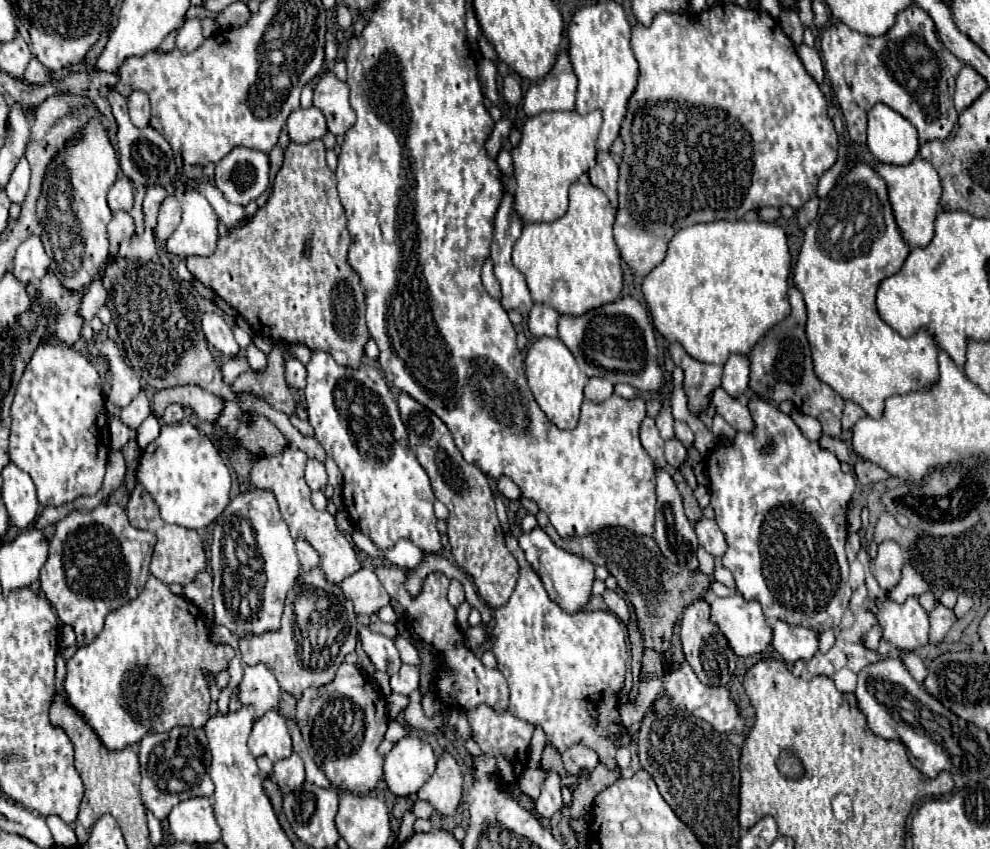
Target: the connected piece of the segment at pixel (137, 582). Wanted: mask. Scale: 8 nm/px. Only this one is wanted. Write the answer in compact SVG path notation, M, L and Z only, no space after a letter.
M101 504L89 514L71 512L67 518L57 522L57 532L49 546L49 558L41 568L41 590L47 596L49 604L55 608L59 620L63 624L73 626L77 634L77 646L91 644L95 636L103 628L103 620L109 612L125 606L145 588L149 576L149 560L153 554L153 534L145 530L137 530L129 524L125 510L117 504Z

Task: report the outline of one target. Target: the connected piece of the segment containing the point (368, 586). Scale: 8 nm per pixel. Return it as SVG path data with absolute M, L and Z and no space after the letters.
M361 568L353 576L345 578L339 588L345 598L353 600L355 614L371 616L373 612L379 612L383 606L389 604L389 594L371 568Z

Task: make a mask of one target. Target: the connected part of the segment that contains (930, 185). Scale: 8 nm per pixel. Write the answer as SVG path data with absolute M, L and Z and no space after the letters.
M915 158L913 162L909 162L905 166L879 162L875 166L875 170L887 184L889 202L891 202L895 222L901 230L903 240L913 248L929 244L929 240L933 238L933 220L939 212L939 196L941 196L939 176L937 176L937 170L933 168L933 164L929 164L923 158Z

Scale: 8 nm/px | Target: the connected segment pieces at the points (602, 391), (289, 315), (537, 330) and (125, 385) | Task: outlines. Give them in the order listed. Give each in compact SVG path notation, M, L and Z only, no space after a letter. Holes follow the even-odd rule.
M591 378L585 386L585 398L601 404L605 402L609 396L613 394L613 384L609 384L609 380L601 380L601 378Z
M321 140L309 144L289 144L285 150L283 166L277 172L271 194L265 206L261 206L253 218L247 218L241 226L231 228L219 236L217 250L207 258L189 256L189 272L229 302L253 328L255 336L283 340L289 344L305 344L311 350L329 352L337 364L359 368L369 340L365 324L365 298L359 274L347 260L351 236L347 232L347 214L337 194L335 172L325 162L325 146ZM337 292L339 292L339 332L337 332Z
M535 304L529 312L529 330L533 336L557 336L557 312L545 304Z
M99 340L89 344L93 354L101 354L107 358L111 370L111 392L109 398L117 408L125 408L141 390L139 374L121 358L121 352L113 340Z

